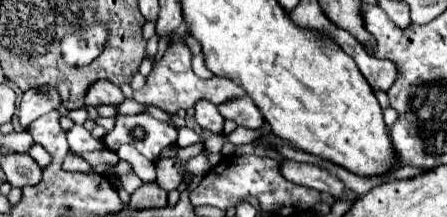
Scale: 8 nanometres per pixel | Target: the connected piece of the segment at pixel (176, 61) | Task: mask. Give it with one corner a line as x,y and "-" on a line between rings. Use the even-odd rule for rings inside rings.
171,41
163,59
153,67
153,71
149,73
145,85
135,91
135,101
139,103
149,103
149,105
157,105
167,113
177,113
180,109
188,110
193,108
195,101
207,99
214,105
223,103
227,99
235,99
247,95
243,93
243,89
239,89
239,85
235,85
229,79
221,79
221,77
213,77
213,79
201,79
195,77
195,73
191,71
191,51
183,41

